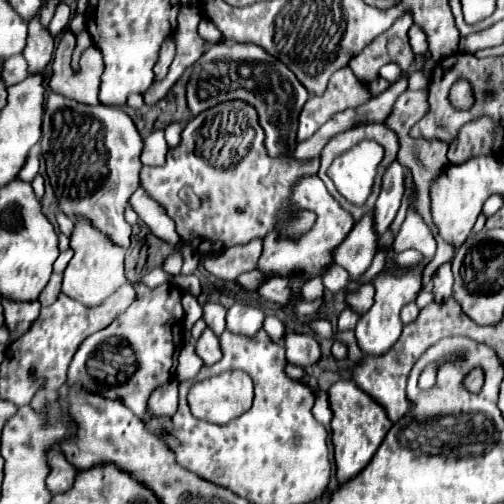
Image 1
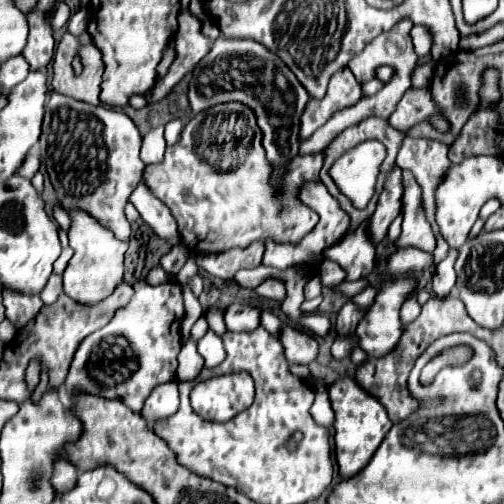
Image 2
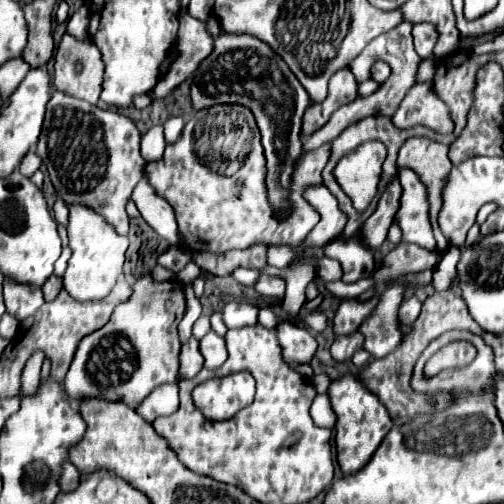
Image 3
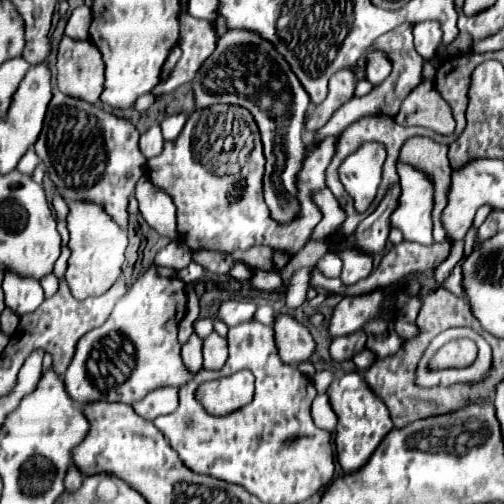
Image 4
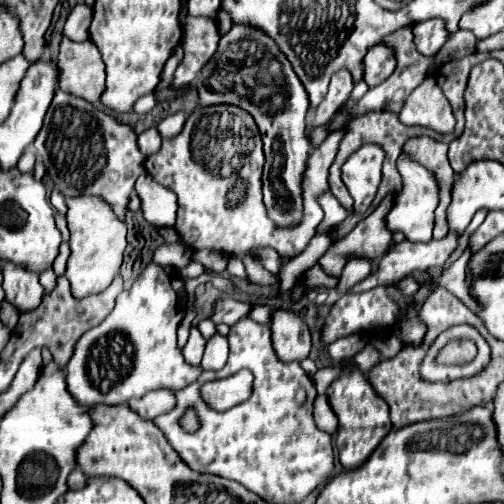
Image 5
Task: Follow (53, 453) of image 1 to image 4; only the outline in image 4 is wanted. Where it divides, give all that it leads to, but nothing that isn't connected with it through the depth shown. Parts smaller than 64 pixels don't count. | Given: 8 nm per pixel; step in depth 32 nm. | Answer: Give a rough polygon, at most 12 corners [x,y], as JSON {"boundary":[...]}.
{"boundary":[[76,466],[66,470],[66,492],[78,490],[84,476]]}

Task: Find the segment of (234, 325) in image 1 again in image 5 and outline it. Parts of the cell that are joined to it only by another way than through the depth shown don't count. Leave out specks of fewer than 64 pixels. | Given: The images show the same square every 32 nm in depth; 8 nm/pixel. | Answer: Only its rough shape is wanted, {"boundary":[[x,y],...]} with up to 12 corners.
{"boundary":[[224,298],[214,304],[212,320],[234,326],[248,318],[254,304]]}

